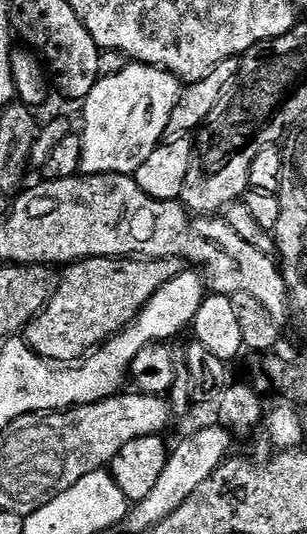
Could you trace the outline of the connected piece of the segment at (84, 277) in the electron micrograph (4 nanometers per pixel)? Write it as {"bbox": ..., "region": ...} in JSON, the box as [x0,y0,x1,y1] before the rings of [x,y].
{"bbox":[38,257,182,363],"region":[[[85,257],[65,269],[60,290],[38,318],[39,324],[60,325],[61,341],[56,345],[60,363],[71,362],[72,353],[95,350],[127,329],[157,291],[181,273],[182,265],[176,259]]]}

